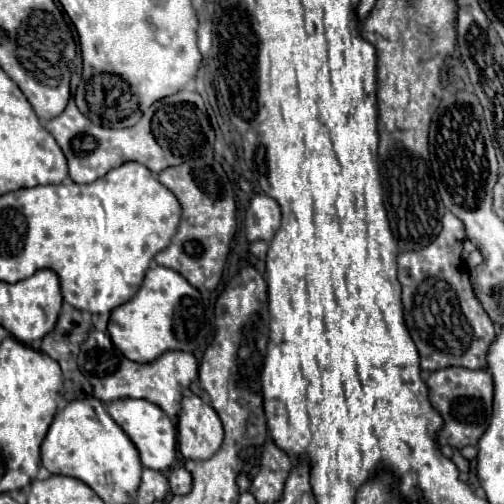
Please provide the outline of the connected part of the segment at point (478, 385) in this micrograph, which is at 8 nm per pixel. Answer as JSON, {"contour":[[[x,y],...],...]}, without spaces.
{"contour":[[[441,369],[431,373],[427,379],[429,401],[435,411],[443,417],[443,427],[437,431],[439,445],[451,445],[461,449],[465,445],[477,445],[483,431],[489,427],[491,403],[493,403],[493,379],[487,371],[469,371],[469,369]]]}

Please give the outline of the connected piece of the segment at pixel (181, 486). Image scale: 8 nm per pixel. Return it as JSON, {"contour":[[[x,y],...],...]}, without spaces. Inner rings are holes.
{"contour":[[[177,467],[169,475],[169,485],[171,485],[173,495],[187,495],[191,491],[191,483],[193,479],[185,467]]]}

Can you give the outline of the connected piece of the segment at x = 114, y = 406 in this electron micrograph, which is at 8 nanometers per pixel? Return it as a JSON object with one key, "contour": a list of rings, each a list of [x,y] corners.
{"contour":[[[117,399],[117,401],[111,401],[107,405],[107,413],[125,431],[125,435],[133,441],[133,445],[139,451],[141,463],[145,467],[155,469],[155,471],[163,471],[163,469],[169,469],[173,465],[175,453],[177,453],[175,451],[177,431],[161,407],[157,407],[155,403],[145,401],[145,399]]]}

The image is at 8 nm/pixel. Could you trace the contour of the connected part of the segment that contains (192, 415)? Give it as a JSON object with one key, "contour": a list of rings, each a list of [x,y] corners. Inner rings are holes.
{"contour":[[[199,395],[183,397],[179,421],[179,451],[187,459],[209,459],[223,441],[223,425],[215,409],[201,401]]]}

